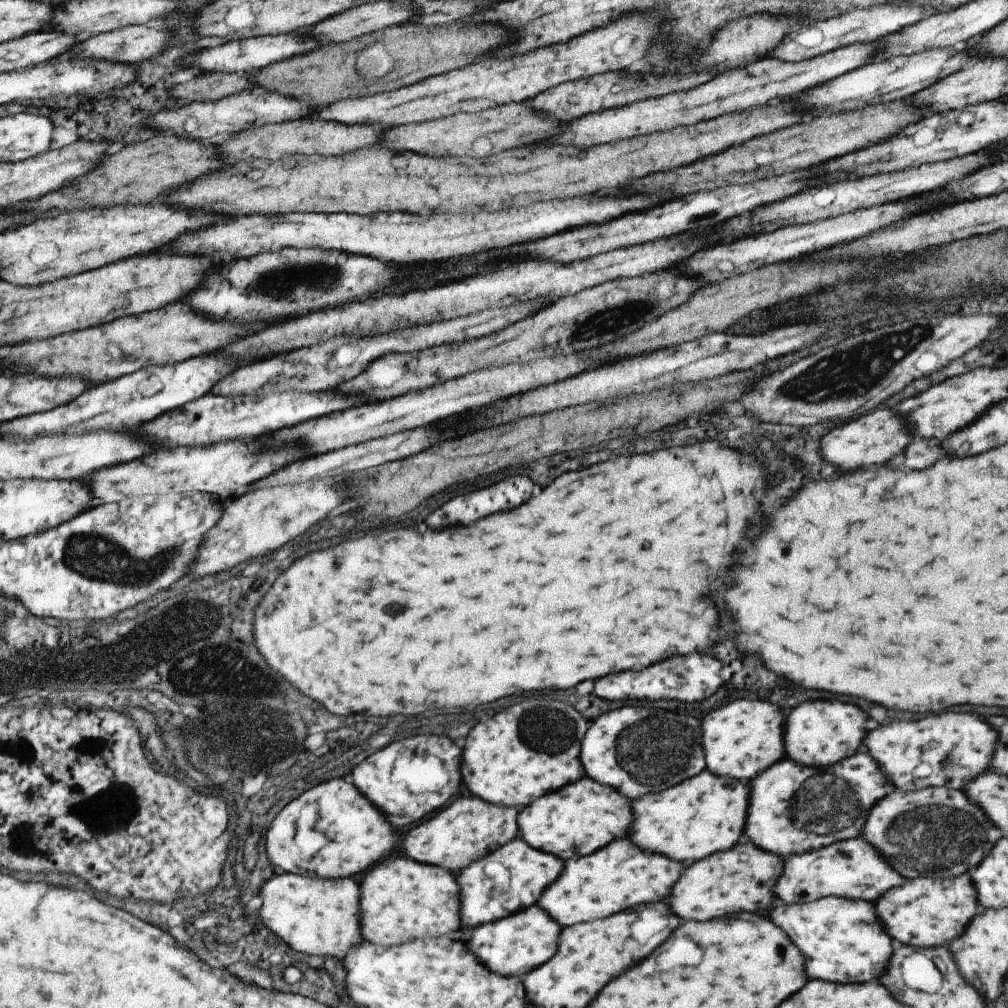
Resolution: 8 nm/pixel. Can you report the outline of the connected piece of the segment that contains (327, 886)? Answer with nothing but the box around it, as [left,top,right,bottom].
[258,871,364,960]

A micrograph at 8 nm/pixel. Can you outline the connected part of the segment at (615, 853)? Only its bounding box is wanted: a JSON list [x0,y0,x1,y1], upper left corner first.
[537,838,684,928]

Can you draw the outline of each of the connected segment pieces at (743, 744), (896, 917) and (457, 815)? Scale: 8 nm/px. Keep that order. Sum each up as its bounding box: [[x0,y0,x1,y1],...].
[[701,700,784,782],[874,873,981,948],[404,796,518,874]]

